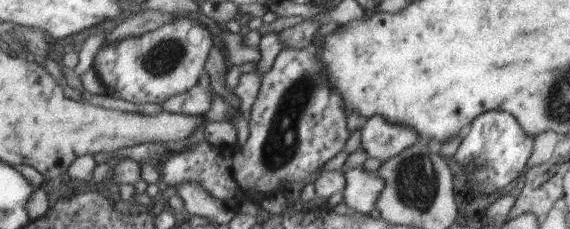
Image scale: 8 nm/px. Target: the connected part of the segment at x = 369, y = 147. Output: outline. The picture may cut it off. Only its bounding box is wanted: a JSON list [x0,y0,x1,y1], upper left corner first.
[360,117,415,162]

